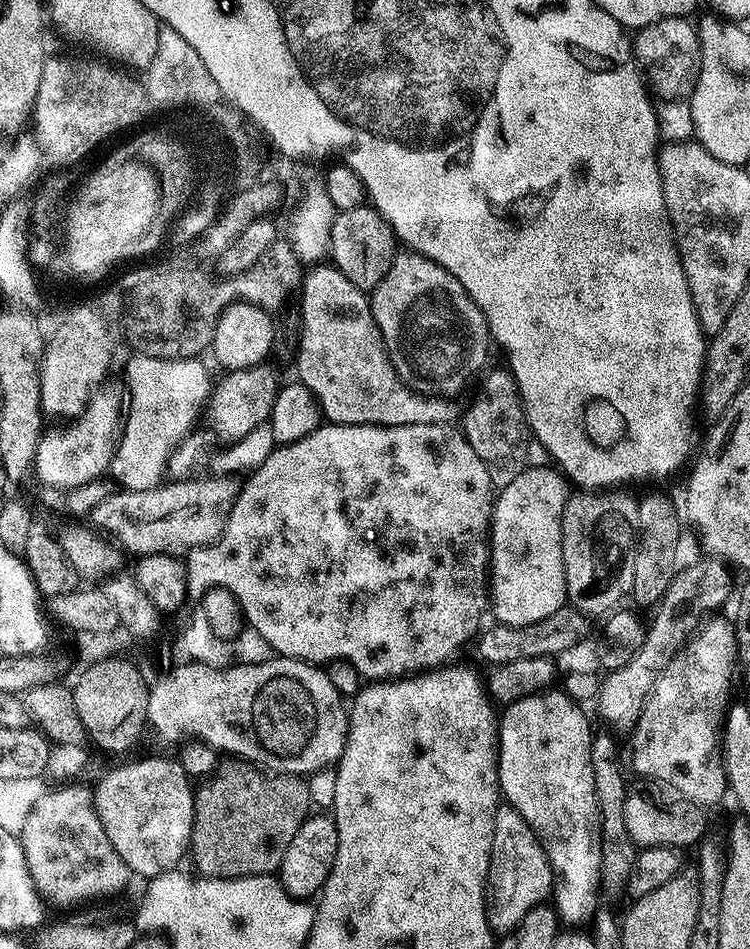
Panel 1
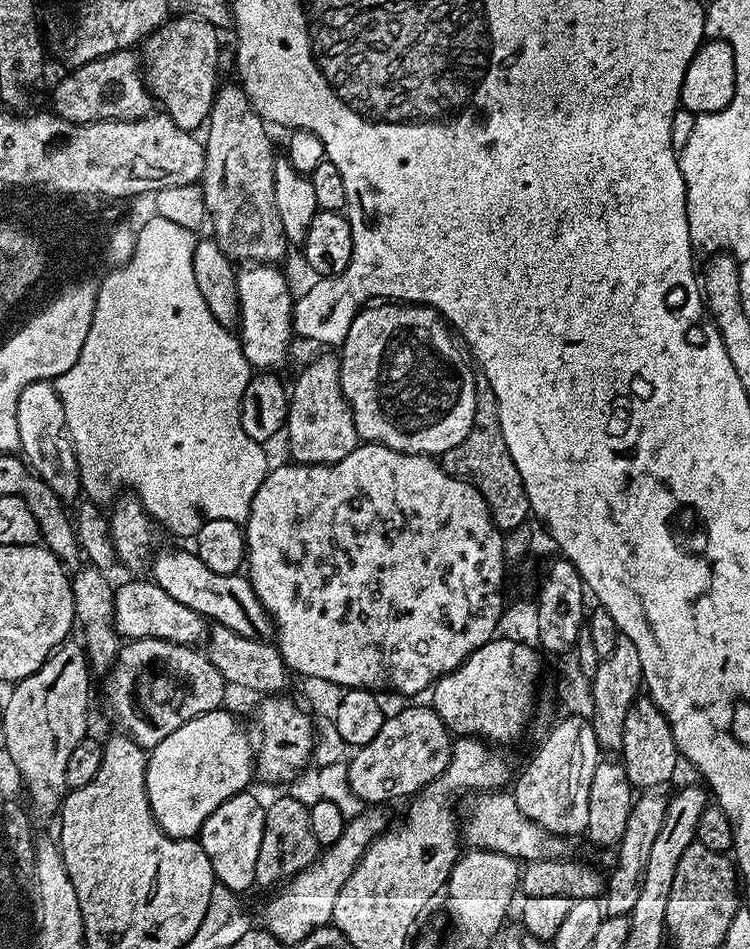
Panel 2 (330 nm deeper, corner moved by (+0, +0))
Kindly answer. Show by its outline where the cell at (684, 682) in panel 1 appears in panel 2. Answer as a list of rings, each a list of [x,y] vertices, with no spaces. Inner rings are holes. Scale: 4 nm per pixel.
[[[644,790],[633,801],[629,821],[626,822],[625,833],[617,845],[618,866],[612,876],[607,879],[606,889],[602,894],[605,916],[628,916],[638,902],[641,894],[642,877],[645,874],[647,859],[650,858],[650,849],[662,828],[662,821],[668,809],[669,797],[663,796],[660,790]]]

